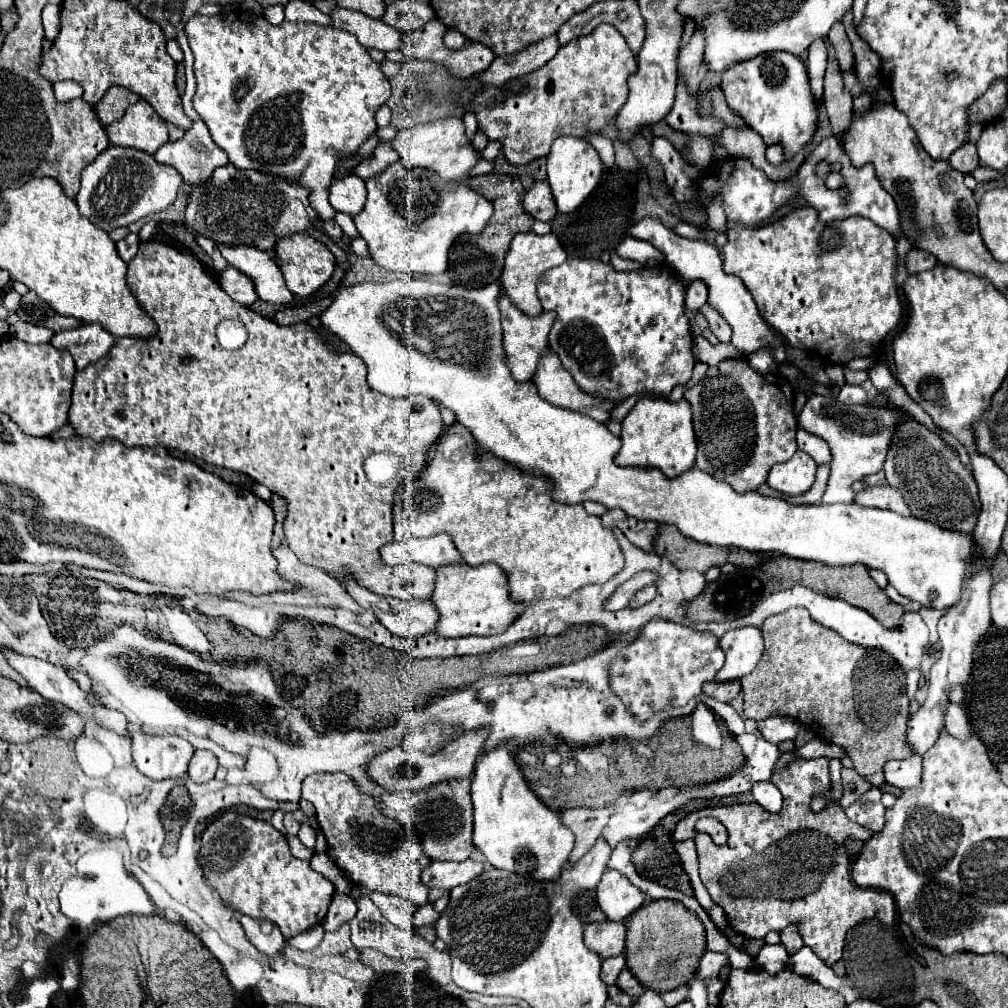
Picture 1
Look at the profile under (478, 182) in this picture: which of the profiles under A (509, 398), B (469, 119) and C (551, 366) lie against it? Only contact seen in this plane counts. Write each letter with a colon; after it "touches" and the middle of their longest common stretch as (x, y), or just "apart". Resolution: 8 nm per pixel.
A: touches (475, 287)
B: apart
C: apart

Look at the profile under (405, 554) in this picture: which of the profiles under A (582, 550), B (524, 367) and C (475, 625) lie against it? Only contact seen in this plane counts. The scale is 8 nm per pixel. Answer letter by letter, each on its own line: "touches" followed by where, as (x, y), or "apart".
A: touches (450, 539)
B: apart
C: touches (450, 564)

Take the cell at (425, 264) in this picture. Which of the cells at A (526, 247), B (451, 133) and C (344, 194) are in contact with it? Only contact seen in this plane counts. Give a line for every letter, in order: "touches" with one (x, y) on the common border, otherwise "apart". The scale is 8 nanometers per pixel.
A: apart
B: touches (432, 171)
C: touches (364, 200)

